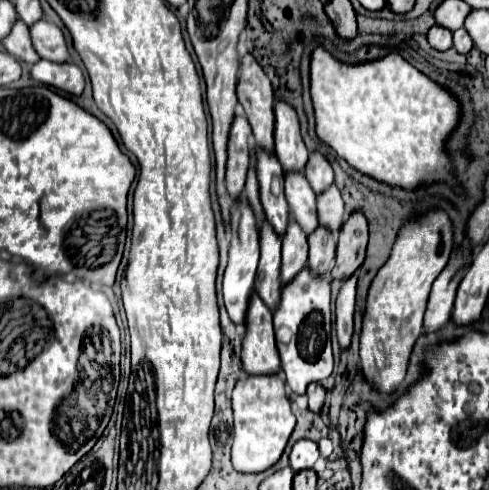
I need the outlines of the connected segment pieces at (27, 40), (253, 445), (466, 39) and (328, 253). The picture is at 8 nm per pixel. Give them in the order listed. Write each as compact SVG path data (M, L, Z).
M17 21L11 35L3 41L3 47L19 61L27 63L27 65L35 65L41 57L37 55L37 51L31 45L31 37L29 37L29 29L23 21Z
M281 375L245 377L235 383L233 389L233 415L235 415L235 439L233 439L233 467L241 473L261 473L275 465L289 441L295 427L295 415L285 393Z
M457 29L453 33L453 47L459 53L469 53L473 49L473 41L471 41L471 37L469 37L469 33L465 29Z
M317 225L317 229L309 235L309 269L323 275L329 271L335 257L335 233Z

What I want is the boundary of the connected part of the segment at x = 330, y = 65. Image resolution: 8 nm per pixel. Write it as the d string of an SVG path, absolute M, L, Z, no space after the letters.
M317 47L311 59L311 95L315 103L319 139L327 143L337 153L337 157L343 157L355 169L403 189L415 189L419 183L429 179L453 183L453 175L449 173L451 163L443 151L443 145L457 125L459 105L449 91L433 83L427 75L409 65L401 55L389 53L379 61L343 65L323 47Z

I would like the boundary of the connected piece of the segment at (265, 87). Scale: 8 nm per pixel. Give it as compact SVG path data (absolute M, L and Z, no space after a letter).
M251 53L241 59L237 97L253 127L257 145L265 151L273 151L273 85Z

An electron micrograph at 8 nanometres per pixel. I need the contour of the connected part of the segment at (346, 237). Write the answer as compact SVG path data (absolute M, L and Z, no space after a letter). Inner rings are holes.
M361 211L349 215L349 219L339 229L337 245L337 263L331 271L333 279L351 277L365 259L367 247L367 217Z

